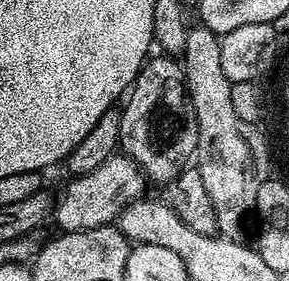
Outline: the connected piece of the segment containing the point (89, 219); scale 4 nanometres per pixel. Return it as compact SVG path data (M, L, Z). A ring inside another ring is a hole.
M116 154L110 156L97 170L84 176L68 179L64 190L53 204L53 224L63 232L84 232L94 228L106 228L118 221L120 212L127 204L144 195L144 172L129 157Z

